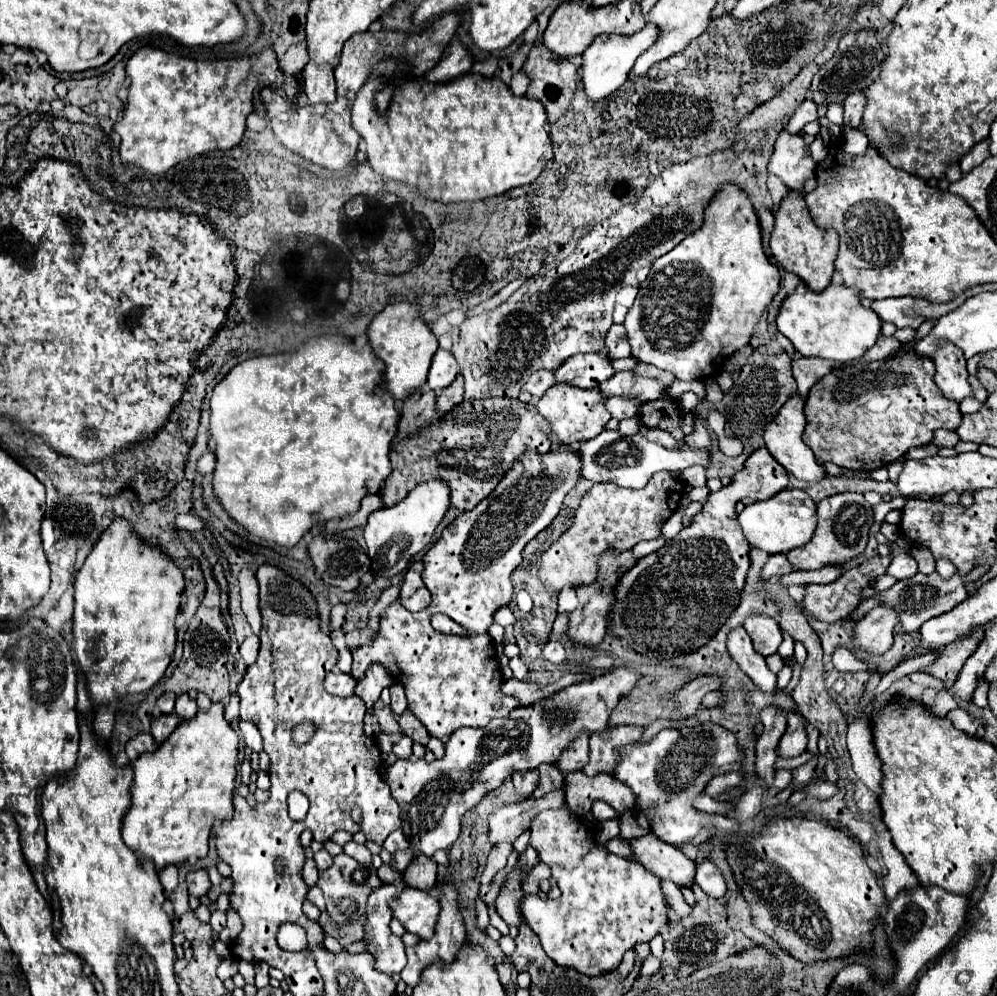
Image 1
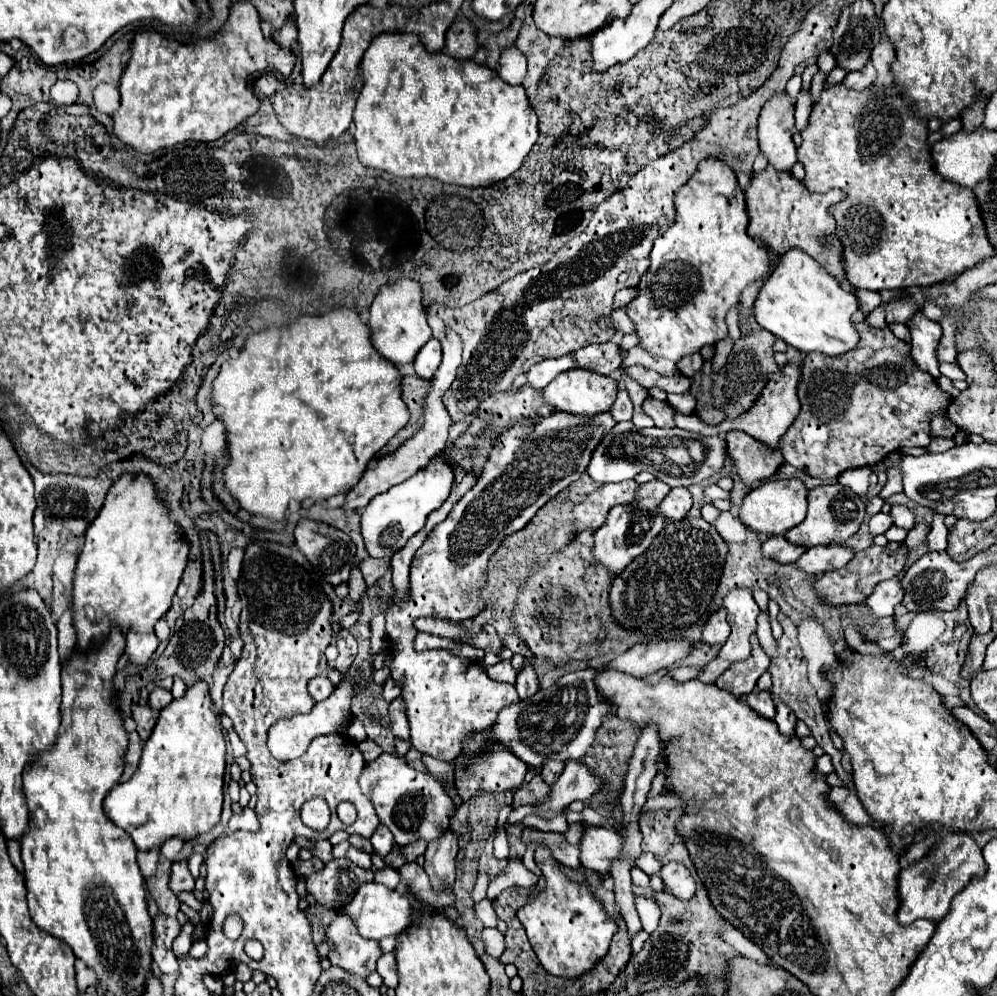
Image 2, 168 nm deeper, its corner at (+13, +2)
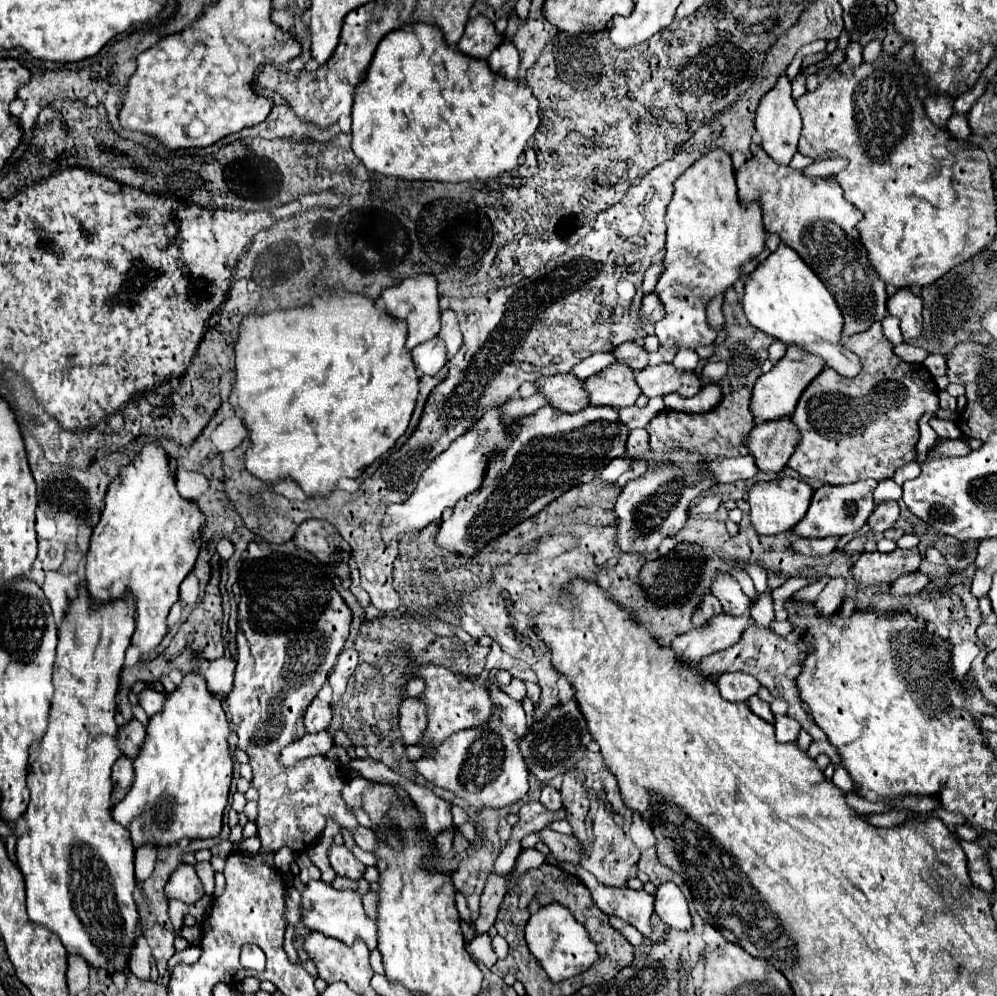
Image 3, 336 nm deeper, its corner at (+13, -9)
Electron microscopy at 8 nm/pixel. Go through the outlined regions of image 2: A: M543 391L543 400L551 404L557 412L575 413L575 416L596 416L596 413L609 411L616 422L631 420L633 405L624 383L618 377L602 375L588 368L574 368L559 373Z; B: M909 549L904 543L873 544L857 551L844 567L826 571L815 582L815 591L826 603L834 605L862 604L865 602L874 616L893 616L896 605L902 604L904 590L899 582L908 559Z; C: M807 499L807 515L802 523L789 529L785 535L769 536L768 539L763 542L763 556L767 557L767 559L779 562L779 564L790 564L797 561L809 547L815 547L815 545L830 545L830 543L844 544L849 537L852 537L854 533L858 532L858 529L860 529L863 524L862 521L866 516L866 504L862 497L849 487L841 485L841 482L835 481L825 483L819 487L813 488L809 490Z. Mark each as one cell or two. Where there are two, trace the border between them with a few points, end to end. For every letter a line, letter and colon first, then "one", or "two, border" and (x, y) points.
A: two, border (619, 381), (618, 391), (609, 411)
B: two, border (899, 576), (896, 575), (882, 580), (864, 601)
C: two, border (785, 535), (792, 543), (801, 544), (806, 548)

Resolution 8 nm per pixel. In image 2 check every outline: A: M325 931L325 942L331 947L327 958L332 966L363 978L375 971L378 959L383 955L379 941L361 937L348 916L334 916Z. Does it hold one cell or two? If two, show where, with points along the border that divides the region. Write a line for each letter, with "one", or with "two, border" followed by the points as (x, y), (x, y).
A: one

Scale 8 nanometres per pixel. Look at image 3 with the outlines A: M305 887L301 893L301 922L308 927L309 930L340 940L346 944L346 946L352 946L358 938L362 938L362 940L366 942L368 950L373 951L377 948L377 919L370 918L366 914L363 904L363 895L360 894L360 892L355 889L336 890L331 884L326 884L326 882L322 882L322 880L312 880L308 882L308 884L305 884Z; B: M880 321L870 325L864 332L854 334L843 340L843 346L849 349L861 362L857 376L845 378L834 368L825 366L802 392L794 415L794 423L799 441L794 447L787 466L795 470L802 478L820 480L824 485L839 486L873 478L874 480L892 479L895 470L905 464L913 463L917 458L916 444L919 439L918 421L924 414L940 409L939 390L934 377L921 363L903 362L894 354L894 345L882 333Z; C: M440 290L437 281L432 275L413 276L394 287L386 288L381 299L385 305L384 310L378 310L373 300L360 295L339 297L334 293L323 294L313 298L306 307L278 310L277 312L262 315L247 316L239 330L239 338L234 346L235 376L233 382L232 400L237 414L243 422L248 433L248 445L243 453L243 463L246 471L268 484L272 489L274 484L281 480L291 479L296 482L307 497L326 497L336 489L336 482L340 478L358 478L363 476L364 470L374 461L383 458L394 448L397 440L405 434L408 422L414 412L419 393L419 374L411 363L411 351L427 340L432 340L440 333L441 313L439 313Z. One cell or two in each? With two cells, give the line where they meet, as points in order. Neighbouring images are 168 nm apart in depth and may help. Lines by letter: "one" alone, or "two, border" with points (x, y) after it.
A: one
B: one
C: two, border (385, 309), (392, 318), (398, 318), (406, 325), (404, 345), (410, 351)

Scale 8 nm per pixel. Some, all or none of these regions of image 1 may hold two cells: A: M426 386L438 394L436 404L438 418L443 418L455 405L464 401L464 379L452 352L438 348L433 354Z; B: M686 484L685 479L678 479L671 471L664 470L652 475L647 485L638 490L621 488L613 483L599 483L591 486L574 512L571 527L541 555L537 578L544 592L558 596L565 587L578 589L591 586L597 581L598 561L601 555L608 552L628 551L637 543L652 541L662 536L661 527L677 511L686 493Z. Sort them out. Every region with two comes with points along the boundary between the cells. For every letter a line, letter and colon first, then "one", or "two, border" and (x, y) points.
A: two, border (460, 374), (453, 382), (437, 393)
B: one

